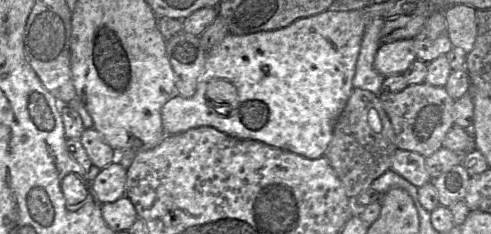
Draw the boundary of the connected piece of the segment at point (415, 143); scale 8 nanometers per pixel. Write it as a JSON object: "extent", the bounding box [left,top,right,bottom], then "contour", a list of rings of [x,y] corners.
{"extent":[379,82,455,158],"contour":[[[423,82],[422,84],[408,85],[404,90],[396,93],[382,92],[379,98],[392,123],[398,149],[417,152],[426,158],[442,147],[446,134],[454,126],[452,110],[455,100],[449,96],[445,87],[437,87]]]}

